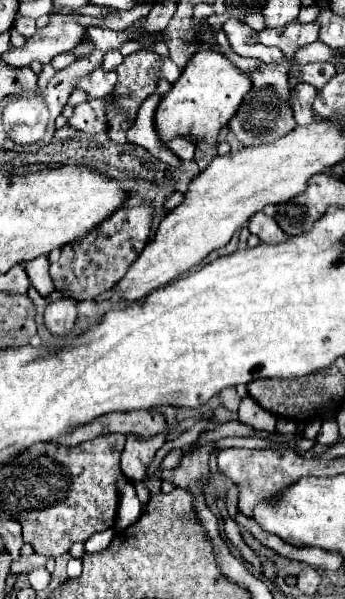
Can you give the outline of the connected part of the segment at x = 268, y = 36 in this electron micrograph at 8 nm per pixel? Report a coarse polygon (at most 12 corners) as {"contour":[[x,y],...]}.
{"contour":[[299,19],[283,27],[259,31],[263,45],[293,55],[317,41],[321,25]]}

